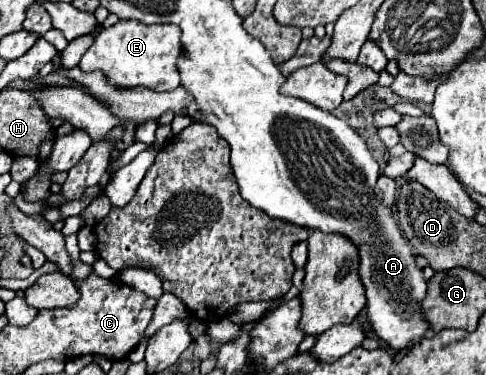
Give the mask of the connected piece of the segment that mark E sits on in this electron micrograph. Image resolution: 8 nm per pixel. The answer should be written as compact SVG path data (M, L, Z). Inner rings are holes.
M119 20L111 28L103 28L91 48L83 54L79 68L83 72L101 70L107 82L115 88L135 88L145 86L155 92L175 90L179 86L179 72L177 72L177 58L181 44L179 26L173 24L155 24L147 26L135 20Z

